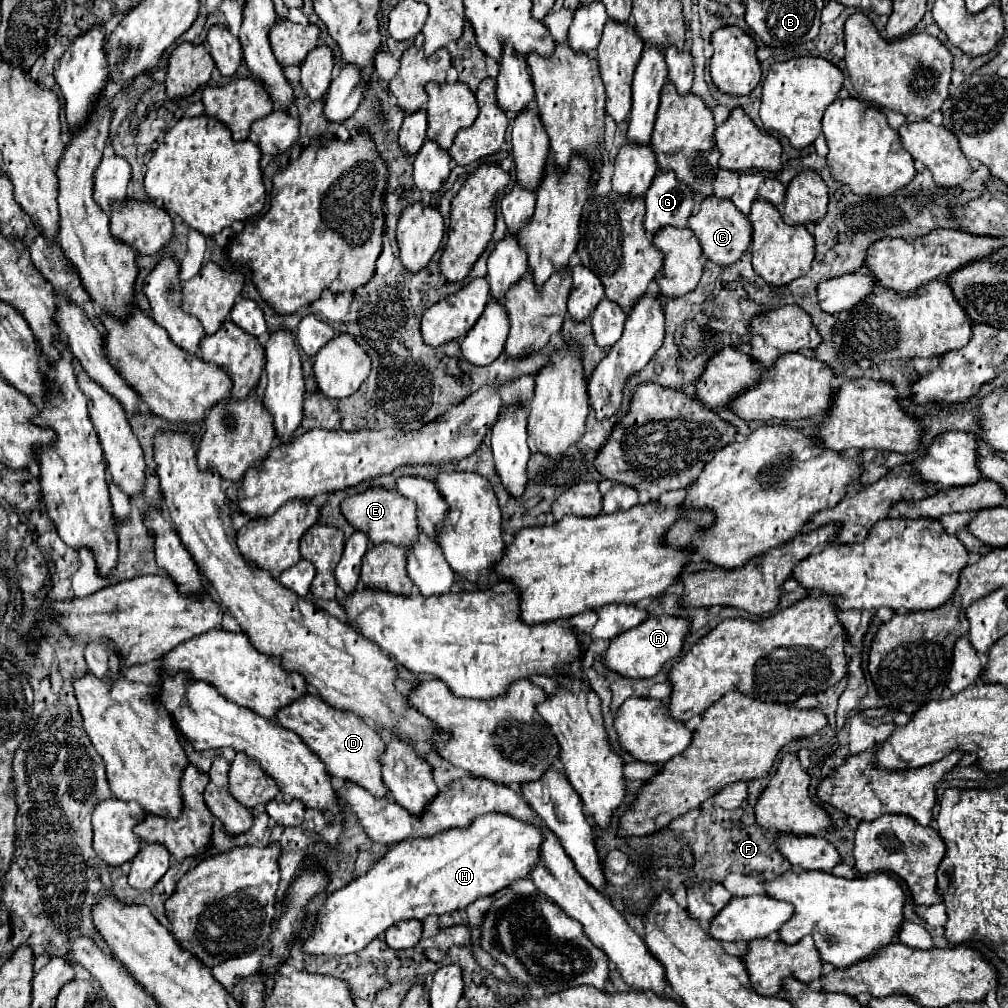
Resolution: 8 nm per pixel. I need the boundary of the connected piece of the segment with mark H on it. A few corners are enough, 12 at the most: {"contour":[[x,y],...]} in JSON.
{"contour":[[506,813],[400,841],[326,899],[312,955],[530,877],[544,837]]}

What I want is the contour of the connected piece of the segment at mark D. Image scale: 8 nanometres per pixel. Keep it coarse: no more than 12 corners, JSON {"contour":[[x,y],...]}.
{"contour":[[306,693],[276,719],[328,775],[388,797],[380,733]]}

